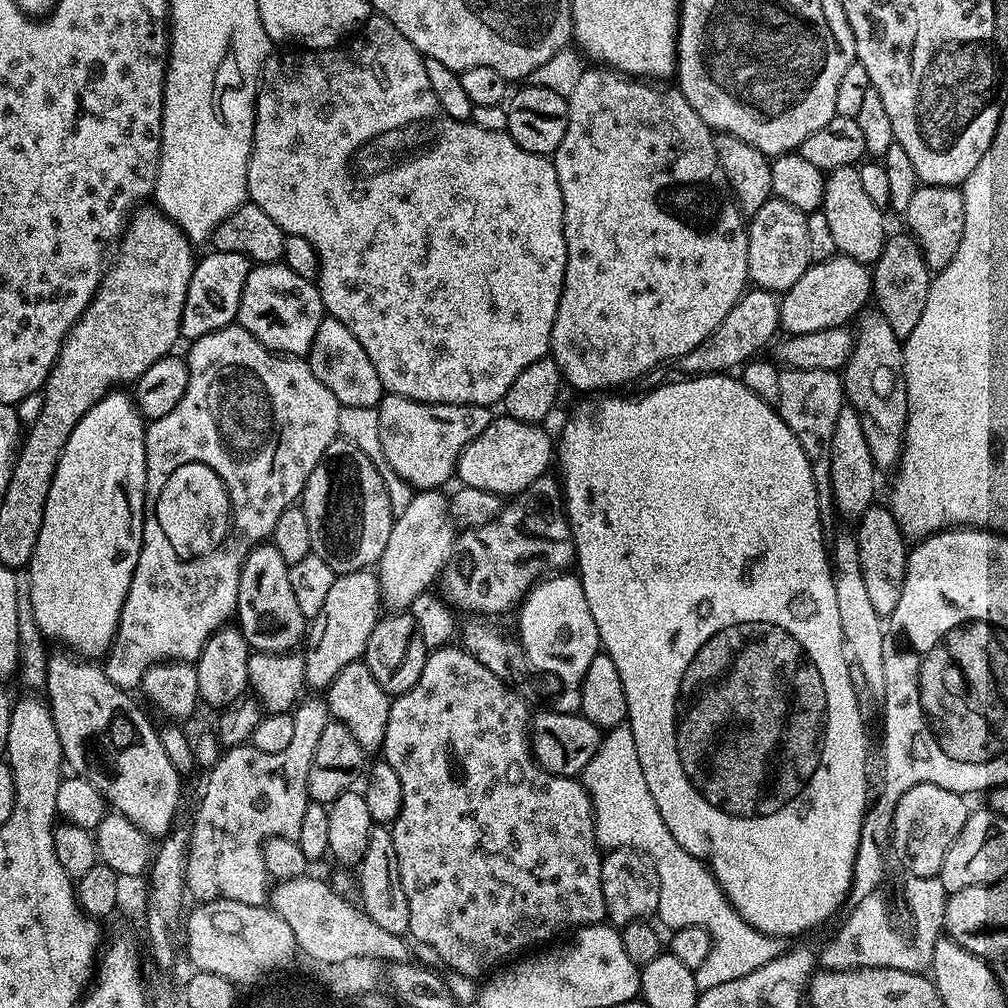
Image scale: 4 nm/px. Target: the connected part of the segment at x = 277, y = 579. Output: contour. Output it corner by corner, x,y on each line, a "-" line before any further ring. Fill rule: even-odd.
270,542
252,548
238,578
235,623
246,638
249,649
257,652
291,652
306,636
306,621
288,577
289,564

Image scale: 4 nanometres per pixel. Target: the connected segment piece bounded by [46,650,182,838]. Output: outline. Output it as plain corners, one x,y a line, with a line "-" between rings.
68,650
53,651
48,657
46,699
48,708
58,730
58,742
62,742
64,763
75,775
86,778
102,793
105,801
130,822
138,825
149,838
163,838
172,831
176,807
180,804
180,781
182,775
174,762
166,756
159,740
157,727
152,726
148,716
131,700
123,688
114,686
99,663
81,658

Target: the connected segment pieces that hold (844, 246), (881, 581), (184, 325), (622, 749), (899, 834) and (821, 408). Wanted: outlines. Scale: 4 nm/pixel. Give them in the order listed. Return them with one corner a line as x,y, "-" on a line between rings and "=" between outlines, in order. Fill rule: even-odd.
842,166
827,173
824,177
824,206
826,222
834,233
834,246
837,253
849,256
866,265
875,264
882,254
886,239
884,232
885,213
867,196
862,187
862,174
859,167
=
873,502
866,514
862,514
854,528
858,542
858,558
862,566
862,578
866,582
866,591
874,610
878,610
881,618
894,614
894,606
898,606
898,598
902,598
902,586
906,582
906,566
908,565
909,545
904,545
906,534
900,523
894,518
891,507
=
215,250
209,256
201,255
196,261
196,269
190,278
190,290
186,290
186,306
182,306
180,335
191,342
202,338
202,334
214,334
239,317
242,290
246,286
248,273
254,264
242,254
226,254
=
626,722
619,724
603,737
598,754
594,754
594,758
584,767
582,783
592,799
592,809
596,815
596,841
600,843
601,849
634,848
638,852
646,853
654,862
660,883
660,901
656,911
658,920
661,920
668,930
682,926
702,926
712,936
712,949
710,954
706,954
706,962
702,962
702,966
694,970
696,986
701,992
714,986
722,986
722,982
734,982
734,978
746,978
746,974
754,974
754,970
766,966
766,962
772,960
773,937
750,926
750,922
740,917
738,910
734,910
734,906
720,889
712,869
699,856
686,854
686,850
678,846
674,834
670,834
666,822
662,822
662,814
654,802
654,794
650,794
650,786
646,786
646,774
642,774
642,762
638,762
638,746
634,746
634,730
629,724
=
919,784
898,798
892,819
890,848
894,860
905,868
908,876
930,878
940,875
950,845
954,838
958,838
962,826
966,826
970,805
964,800
967,799
961,793
942,790
942,786
933,784
=
784,368
781,371
778,402
775,407
786,426
790,426
794,438
798,438
804,453
808,455
818,494
818,518
821,522
829,522
828,520
837,519
838,516
830,482
830,457
834,426
838,426
838,414
845,406
844,381
840,372
797,368

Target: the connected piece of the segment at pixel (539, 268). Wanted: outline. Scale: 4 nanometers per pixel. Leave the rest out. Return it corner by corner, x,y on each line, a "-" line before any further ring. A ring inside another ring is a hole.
379,14
369,15
368,19
360,25
358,31
351,38
339,43
335,48
306,48
303,50
272,50
269,51
266,62
260,69
260,83
254,92
254,115
252,118
252,156
246,161
246,196
251,203
257,204
274,222
290,236
301,236
314,246
320,263
318,287
320,297
324,303
325,313
333,316
354,338
358,338
362,350
374,362
374,370
378,370
378,378
382,382
385,393
394,396
405,396
418,402
427,404
486,404
496,406
503,401
506,390
510,390
510,382
522,374
530,362
538,362
543,356
549,355
552,346
552,331
554,330
554,318
556,307
560,301
560,295
564,289
564,271
566,270
566,238
564,237
564,203
562,202
562,190
558,186
558,174
556,165
547,156
539,156
530,150
522,150
518,142
509,136
507,132
491,132
474,126
471,122
450,118
438,106
438,98
434,98
434,90
430,90
430,78
426,78
425,57
421,56
418,49
402,34
398,34
398,26

